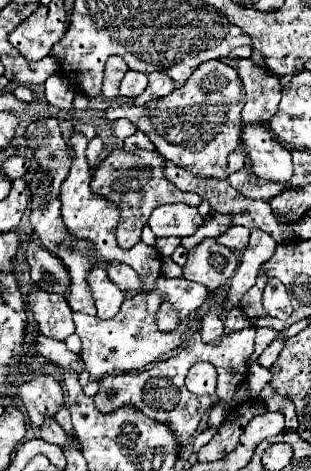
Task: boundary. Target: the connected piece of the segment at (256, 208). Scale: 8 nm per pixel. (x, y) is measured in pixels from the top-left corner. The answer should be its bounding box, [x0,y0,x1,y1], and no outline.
[165,161,293,243]

